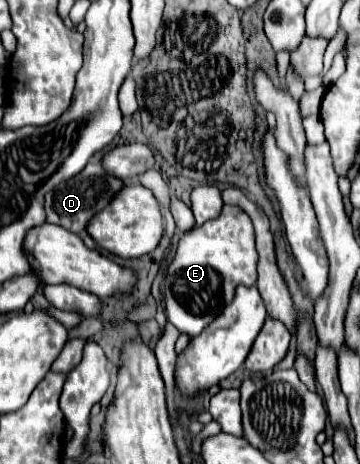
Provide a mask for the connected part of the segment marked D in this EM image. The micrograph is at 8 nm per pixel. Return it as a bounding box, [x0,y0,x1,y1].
[44,159,124,233]

